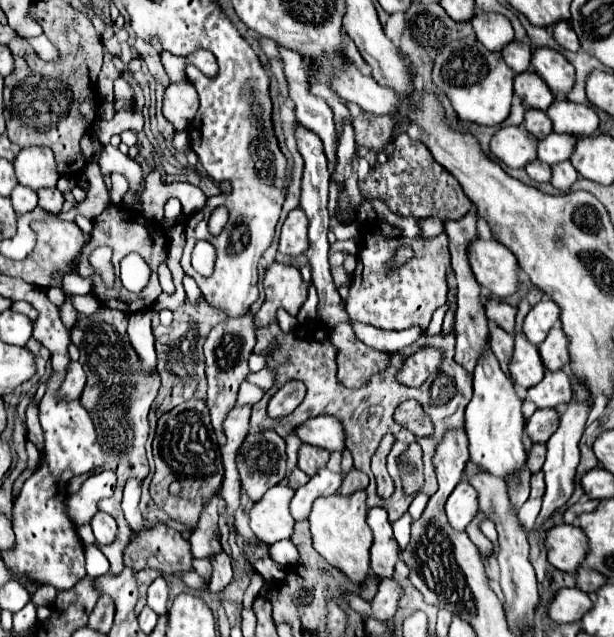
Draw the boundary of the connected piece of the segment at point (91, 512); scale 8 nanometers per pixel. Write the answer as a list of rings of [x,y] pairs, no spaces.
[[[100,471],[90,475],[88,481],[82,483],[80,491],[68,495],[66,499],[70,521],[74,521],[76,525],[90,523],[92,517],[98,513],[98,501],[110,497],[114,493],[114,485],[114,471]]]

